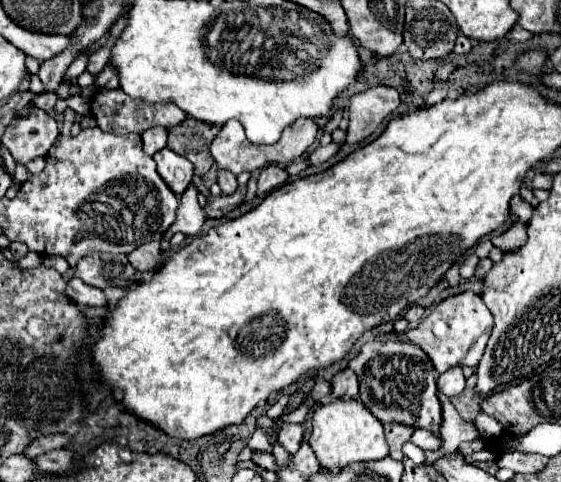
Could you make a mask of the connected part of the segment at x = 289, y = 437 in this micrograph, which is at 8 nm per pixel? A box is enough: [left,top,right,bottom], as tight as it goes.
[278,423,304,451]

